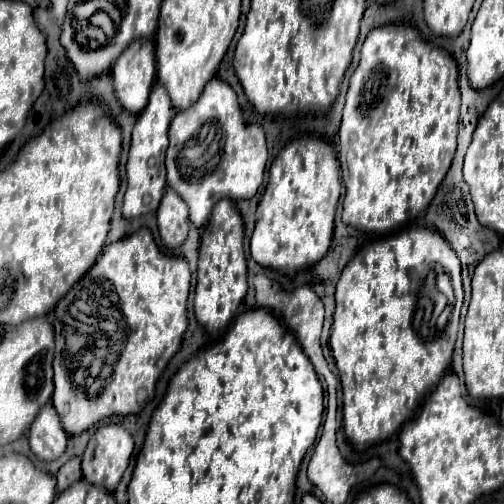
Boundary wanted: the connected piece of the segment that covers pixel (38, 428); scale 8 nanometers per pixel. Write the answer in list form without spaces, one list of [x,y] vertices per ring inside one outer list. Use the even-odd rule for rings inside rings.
[[[48,403],[48,407],[40,411],[40,419],[36,419],[36,423],[30,427],[28,433],[30,449],[40,461],[54,461],[64,453],[66,441],[68,435],[62,429],[60,417],[56,415],[52,403]]]

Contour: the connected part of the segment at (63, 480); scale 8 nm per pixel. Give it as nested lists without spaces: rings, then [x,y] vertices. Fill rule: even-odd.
[[[80,457],[70,459],[68,463],[64,463],[56,475],[58,481],[58,493],[62,493],[64,489],[68,489],[72,483],[82,479],[82,469],[80,469]]]

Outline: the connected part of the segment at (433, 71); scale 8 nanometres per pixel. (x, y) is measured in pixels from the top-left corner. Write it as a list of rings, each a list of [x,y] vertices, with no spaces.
[[[382,25],[378,29],[372,29],[362,45],[360,51],[360,63],[356,67],[356,71],[350,77],[350,89],[346,95],[346,107],[344,107],[344,115],[342,115],[342,125],[338,131],[338,149],[340,149],[340,157],[346,163],[346,195],[344,195],[344,211],[342,211],[342,221],[358,231],[364,233],[394,233],[396,229],[400,229],[402,225],[406,225],[408,221],[414,221],[416,217],[420,217],[422,213],[426,213],[426,209],[430,207],[438,185],[442,183],[442,179],[446,177],[450,163],[454,159],[454,151],[456,151],[456,135],[458,135],[458,115],[460,115],[460,91],[458,91],[458,65],[456,61],[444,51],[432,44],[426,42],[412,27],[408,25]]]

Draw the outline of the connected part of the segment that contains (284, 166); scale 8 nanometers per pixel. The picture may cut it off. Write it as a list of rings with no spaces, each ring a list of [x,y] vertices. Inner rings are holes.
[[[300,137],[280,151],[270,167],[270,181],[256,209],[256,229],[250,239],[250,253],[262,267],[276,269],[294,277],[300,269],[316,265],[330,249],[334,231],[334,213],[340,197],[340,165],[334,147],[318,137]]]

